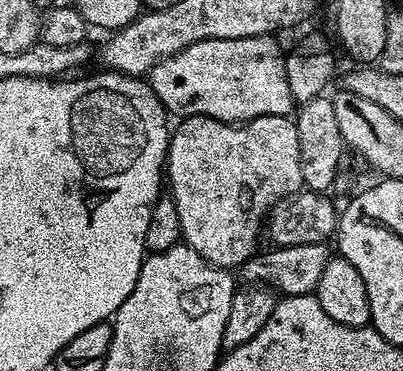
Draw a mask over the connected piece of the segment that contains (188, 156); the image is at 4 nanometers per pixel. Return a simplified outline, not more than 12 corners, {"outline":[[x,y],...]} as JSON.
{"outline":[[291,116],[185,117],[166,185],[219,269],[301,191]]}

